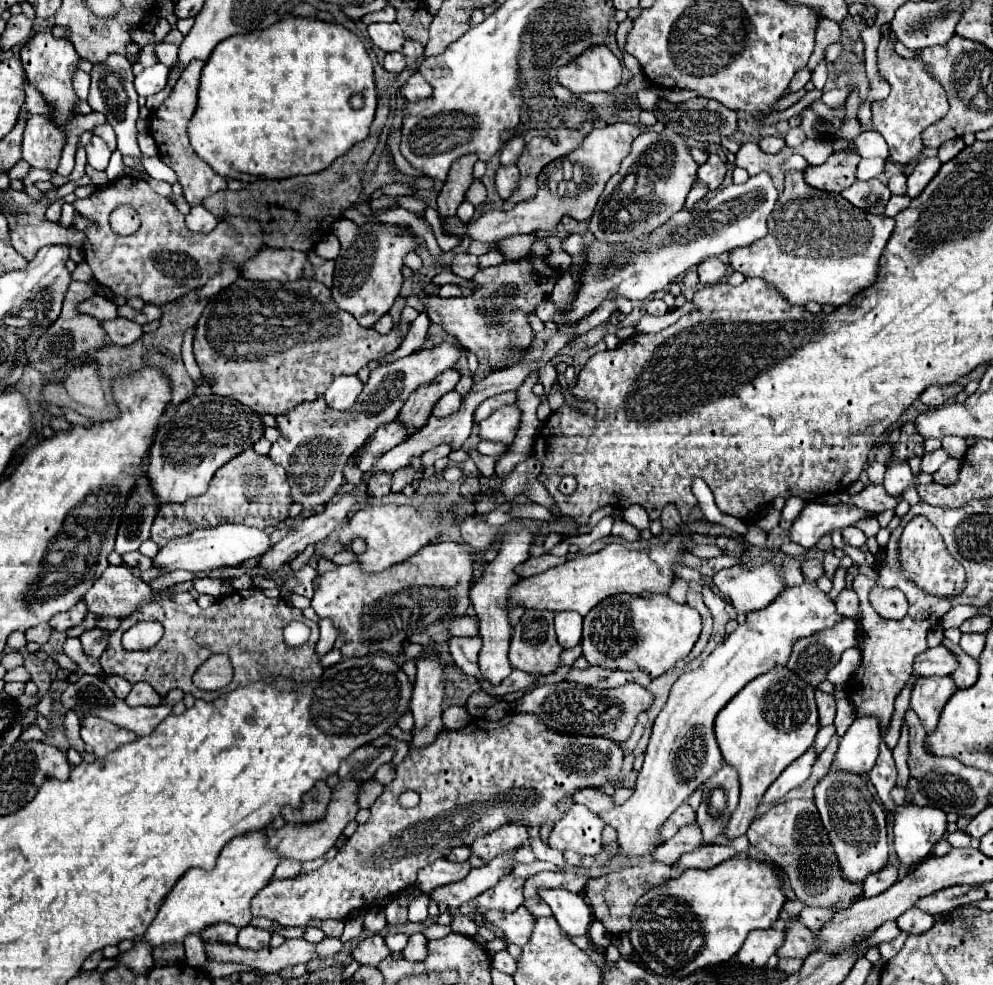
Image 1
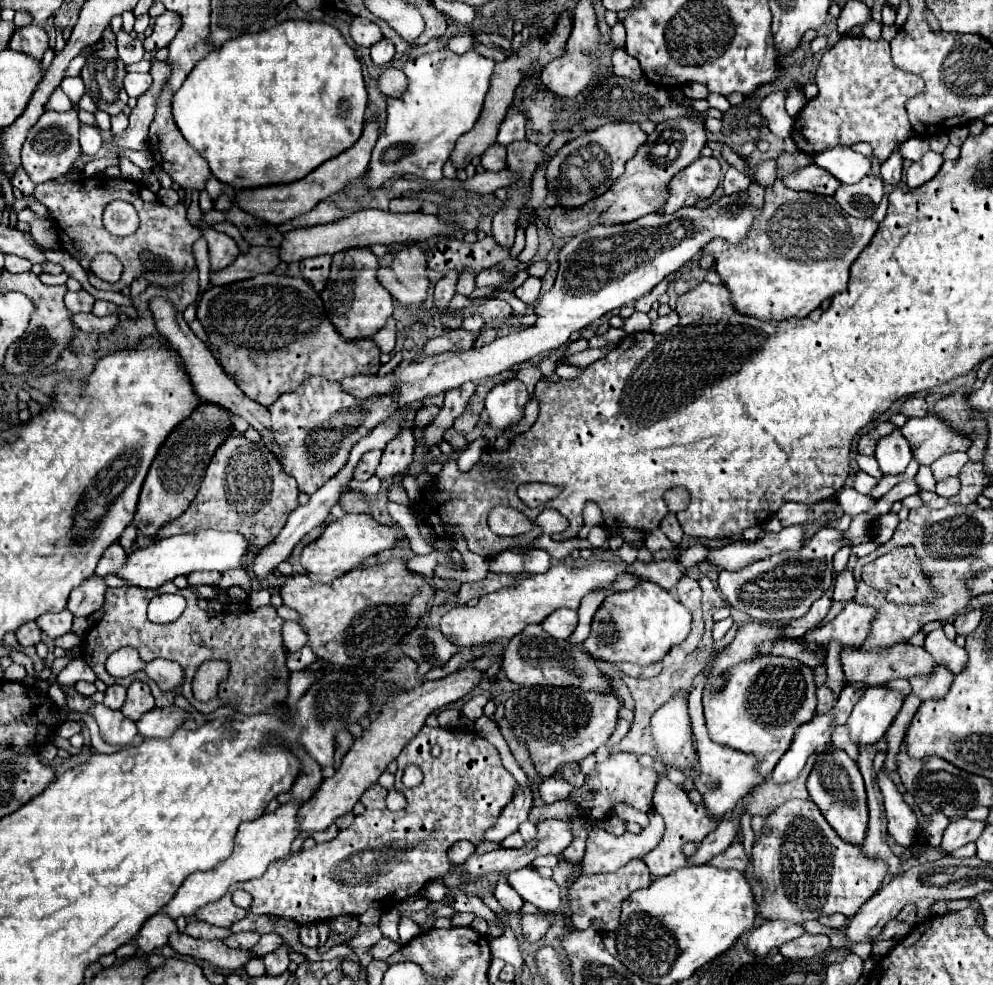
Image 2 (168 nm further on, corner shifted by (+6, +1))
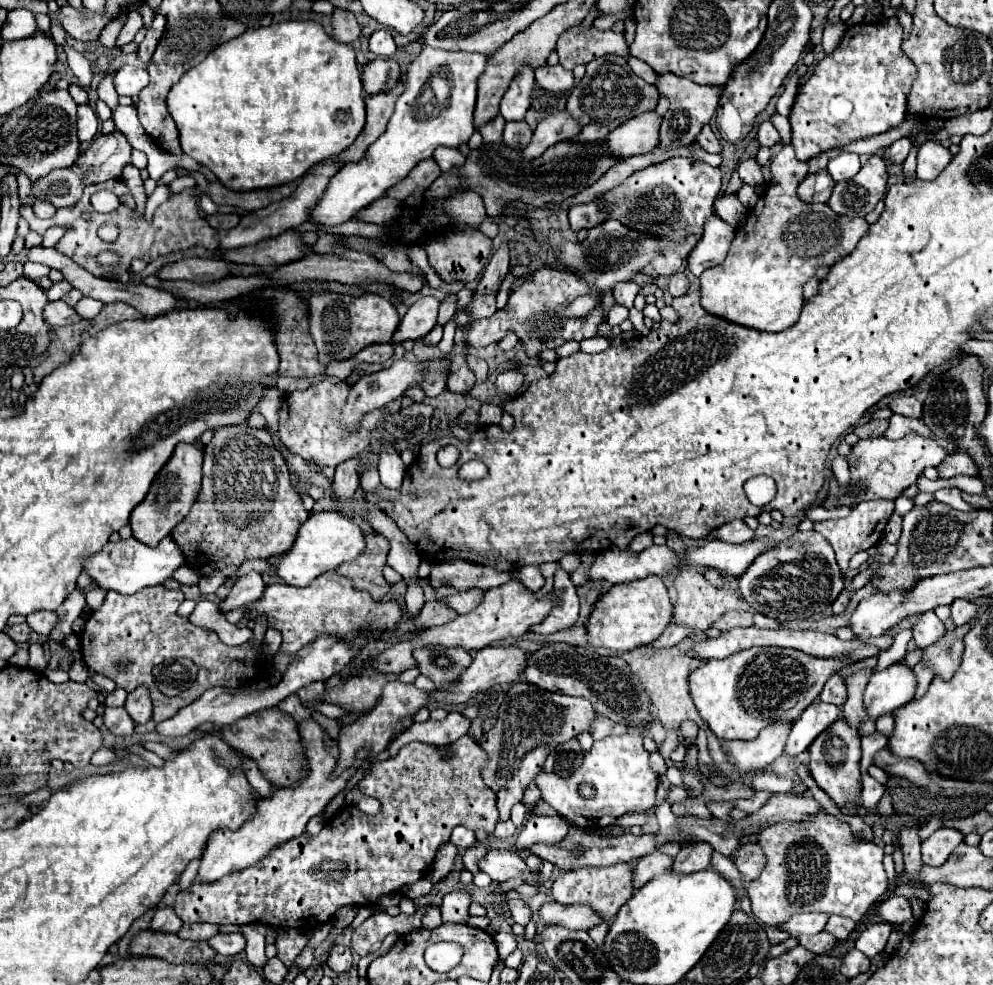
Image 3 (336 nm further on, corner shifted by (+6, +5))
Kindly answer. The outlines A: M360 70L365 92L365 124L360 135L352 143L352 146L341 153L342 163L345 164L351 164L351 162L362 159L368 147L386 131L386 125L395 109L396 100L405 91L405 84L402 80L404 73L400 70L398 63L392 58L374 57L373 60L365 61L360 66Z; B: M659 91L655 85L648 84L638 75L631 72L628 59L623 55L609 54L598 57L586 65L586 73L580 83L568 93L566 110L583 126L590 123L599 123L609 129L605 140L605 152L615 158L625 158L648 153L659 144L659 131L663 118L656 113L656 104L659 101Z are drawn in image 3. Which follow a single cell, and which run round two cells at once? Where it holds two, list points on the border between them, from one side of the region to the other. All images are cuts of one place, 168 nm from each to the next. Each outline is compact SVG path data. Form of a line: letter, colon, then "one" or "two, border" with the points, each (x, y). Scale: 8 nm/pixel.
A: two, border (401, 80), (389, 91), (365, 94)
B: two, border (654, 111), (644, 111), (635, 114), (609, 130)

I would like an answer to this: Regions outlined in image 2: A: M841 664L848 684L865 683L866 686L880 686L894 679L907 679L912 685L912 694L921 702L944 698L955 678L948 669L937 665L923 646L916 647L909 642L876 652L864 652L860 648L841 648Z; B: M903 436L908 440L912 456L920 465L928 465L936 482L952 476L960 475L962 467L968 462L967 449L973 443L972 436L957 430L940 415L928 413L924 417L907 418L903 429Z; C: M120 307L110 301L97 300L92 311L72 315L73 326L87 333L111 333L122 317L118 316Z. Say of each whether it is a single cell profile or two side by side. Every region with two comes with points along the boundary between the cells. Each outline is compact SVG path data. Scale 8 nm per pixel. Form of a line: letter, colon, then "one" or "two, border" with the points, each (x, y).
A: two, border (937, 665), (931, 673), (925, 676), (913, 676), (908, 679)
B: two, border (966, 451), (952, 450), (947, 453), (945, 452), (929, 465)
C: two, border (90, 312), (97, 316), (117, 315)

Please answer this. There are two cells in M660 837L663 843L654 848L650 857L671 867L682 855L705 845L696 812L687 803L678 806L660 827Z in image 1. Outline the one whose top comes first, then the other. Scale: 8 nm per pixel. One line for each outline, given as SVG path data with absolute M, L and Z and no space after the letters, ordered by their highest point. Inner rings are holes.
M687 803L681 804L681 806L678 806L678 808L672 812L672 815L668 817L668 820L664 822L662 827L660 827L660 837L662 841L669 840L678 832L681 826L693 822L695 819L697 819L697 815L692 806Z
M695 819L693 822L681 826L672 838L654 848L650 857L661 864L674 867L682 855L691 853L703 845L705 842L701 826Z

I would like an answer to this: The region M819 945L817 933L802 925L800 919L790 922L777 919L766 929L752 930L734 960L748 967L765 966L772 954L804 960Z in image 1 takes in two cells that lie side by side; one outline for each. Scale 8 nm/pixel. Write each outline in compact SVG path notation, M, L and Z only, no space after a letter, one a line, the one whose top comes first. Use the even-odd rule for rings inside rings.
M777 919L766 929L752 930L734 960L748 967L765 966L772 954L776 955L784 943L786 930L788 922L782 919Z
M800 919L788 922L788 930L784 937L784 943L776 951L779 958L806 959L810 953L817 951L820 942L817 933L812 932L806 925L802 925Z

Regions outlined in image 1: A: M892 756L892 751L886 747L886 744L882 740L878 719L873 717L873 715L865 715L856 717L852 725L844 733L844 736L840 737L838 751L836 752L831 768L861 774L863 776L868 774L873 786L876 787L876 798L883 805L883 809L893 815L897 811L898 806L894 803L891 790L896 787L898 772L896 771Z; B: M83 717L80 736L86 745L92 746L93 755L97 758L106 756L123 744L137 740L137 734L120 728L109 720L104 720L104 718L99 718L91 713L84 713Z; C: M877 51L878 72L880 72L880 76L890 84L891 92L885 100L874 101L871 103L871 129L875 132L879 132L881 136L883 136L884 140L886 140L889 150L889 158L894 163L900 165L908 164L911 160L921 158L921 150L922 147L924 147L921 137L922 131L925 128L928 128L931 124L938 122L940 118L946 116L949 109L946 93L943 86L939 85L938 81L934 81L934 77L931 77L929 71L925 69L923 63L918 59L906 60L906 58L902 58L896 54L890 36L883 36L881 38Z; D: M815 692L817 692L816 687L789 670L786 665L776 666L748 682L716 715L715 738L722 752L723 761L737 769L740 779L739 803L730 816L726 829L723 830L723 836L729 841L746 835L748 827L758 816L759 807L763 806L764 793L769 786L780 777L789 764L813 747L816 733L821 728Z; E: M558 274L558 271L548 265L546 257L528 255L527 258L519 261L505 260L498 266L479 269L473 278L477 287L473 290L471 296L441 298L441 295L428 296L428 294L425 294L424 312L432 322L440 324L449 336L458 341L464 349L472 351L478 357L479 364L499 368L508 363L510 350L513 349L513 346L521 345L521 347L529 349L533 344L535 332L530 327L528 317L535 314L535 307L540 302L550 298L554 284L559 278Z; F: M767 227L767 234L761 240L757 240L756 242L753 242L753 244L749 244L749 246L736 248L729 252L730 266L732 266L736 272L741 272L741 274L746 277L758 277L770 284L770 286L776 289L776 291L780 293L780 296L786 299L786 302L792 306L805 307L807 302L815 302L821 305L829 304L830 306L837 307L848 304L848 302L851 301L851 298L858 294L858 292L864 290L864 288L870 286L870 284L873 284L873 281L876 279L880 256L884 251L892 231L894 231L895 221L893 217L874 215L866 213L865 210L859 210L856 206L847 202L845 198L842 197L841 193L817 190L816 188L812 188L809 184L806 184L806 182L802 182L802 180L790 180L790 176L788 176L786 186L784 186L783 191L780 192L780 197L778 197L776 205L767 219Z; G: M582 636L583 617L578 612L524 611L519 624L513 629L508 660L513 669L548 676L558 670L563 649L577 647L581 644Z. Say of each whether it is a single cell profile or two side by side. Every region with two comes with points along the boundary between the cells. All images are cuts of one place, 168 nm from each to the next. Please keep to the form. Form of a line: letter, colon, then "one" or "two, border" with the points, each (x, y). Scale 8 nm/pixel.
A: two, border (882, 740), (878, 747), (875, 762), (868, 773)
B: one
C: one
D: one
E: one
F: one
G: two, border (555, 613), (553, 618), (554, 633), (562, 649)

